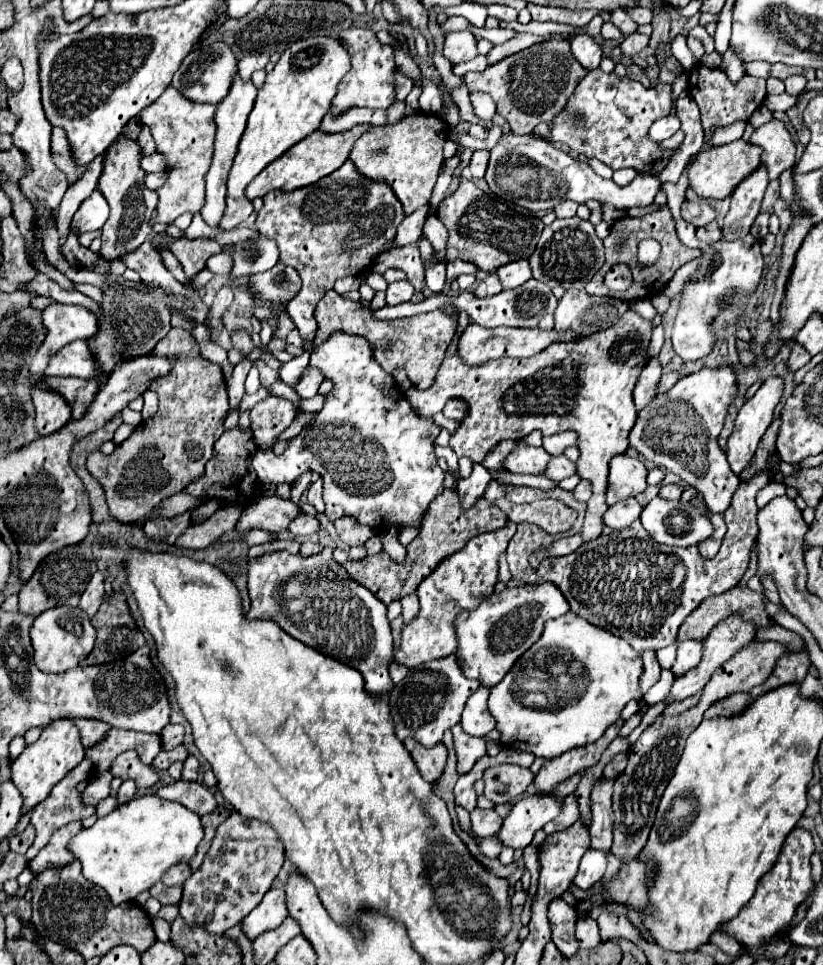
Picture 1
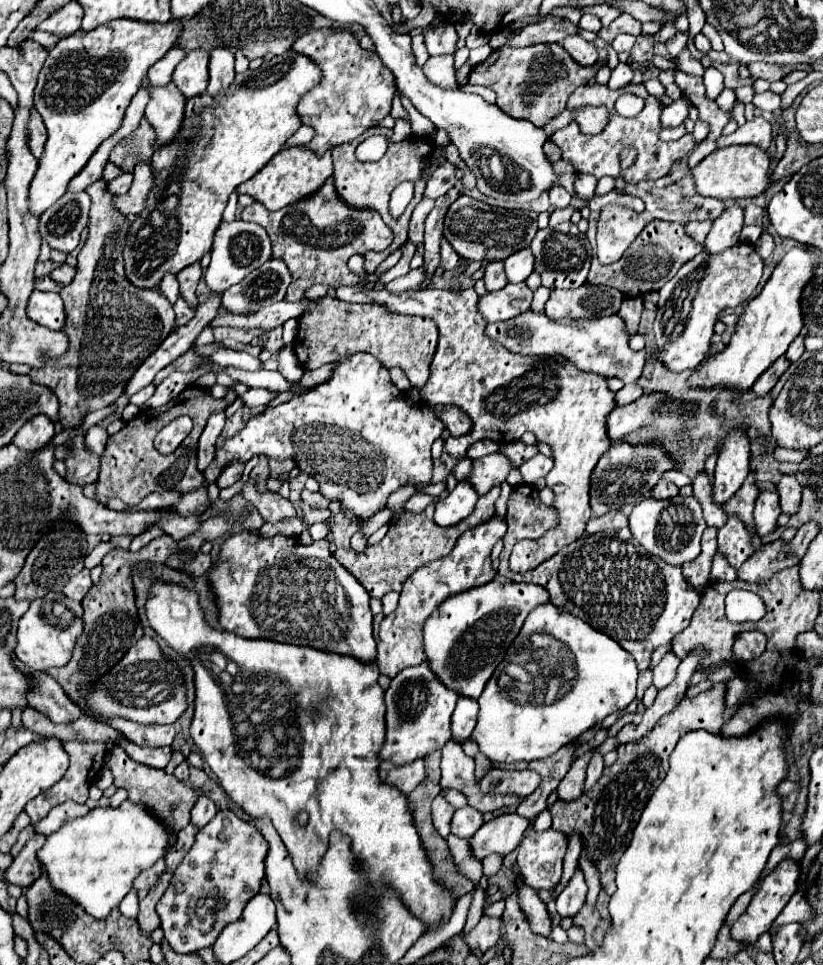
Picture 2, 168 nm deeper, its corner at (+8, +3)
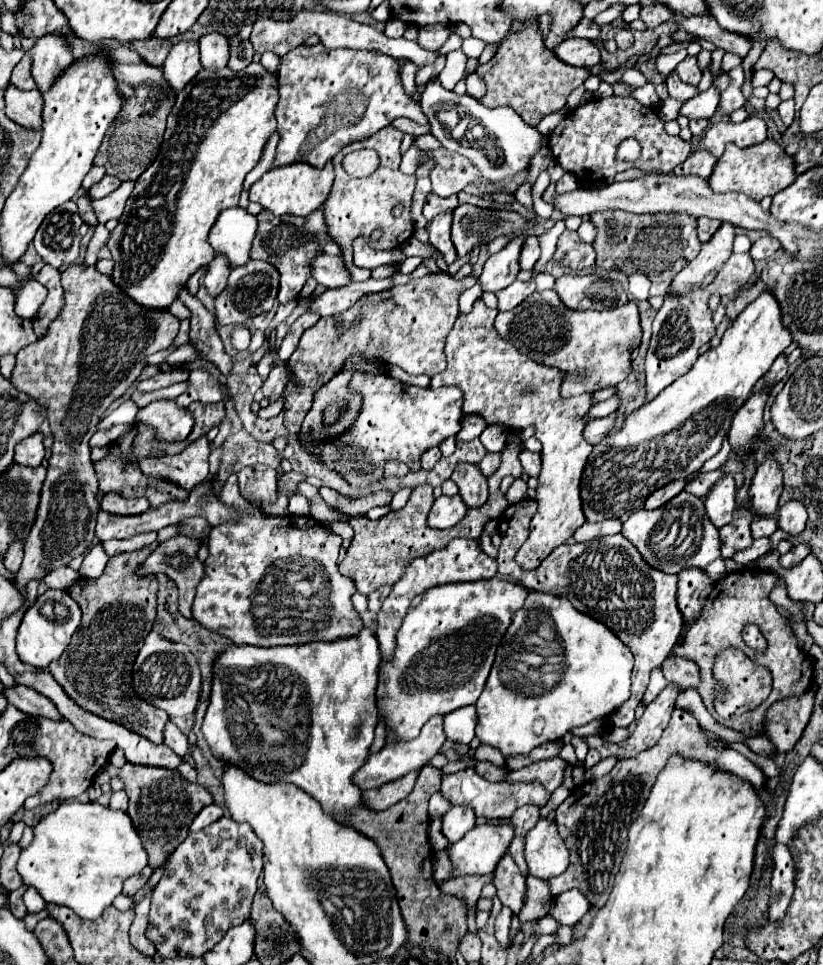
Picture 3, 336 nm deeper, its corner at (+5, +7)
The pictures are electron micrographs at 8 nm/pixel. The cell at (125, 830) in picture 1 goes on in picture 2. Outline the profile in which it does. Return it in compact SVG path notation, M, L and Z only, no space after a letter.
M125 800L117 808L111 808L111 806L93 808L87 816L65 822L57 832L53 832L47 838L47 844L37 854L53 886L59 892L67 894L69 898L73 898L75 902L79 902L85 908L85 912L101 920L101 918L107 918L115 906L119 906L125 894L133 888L135 878L145 868L151 868L159 858L165 858L173 838L175 838L175 832L167 824L163 824L155 816L155 812L151 812L151 808L139 802Z

